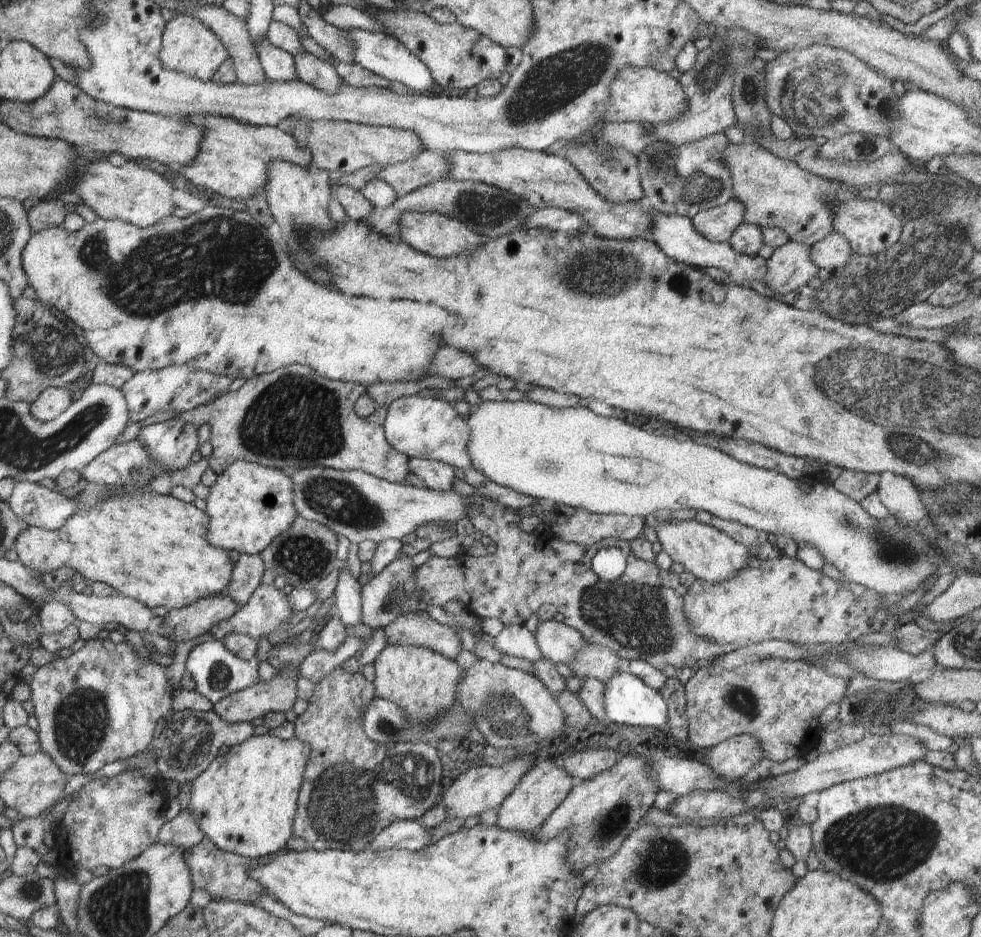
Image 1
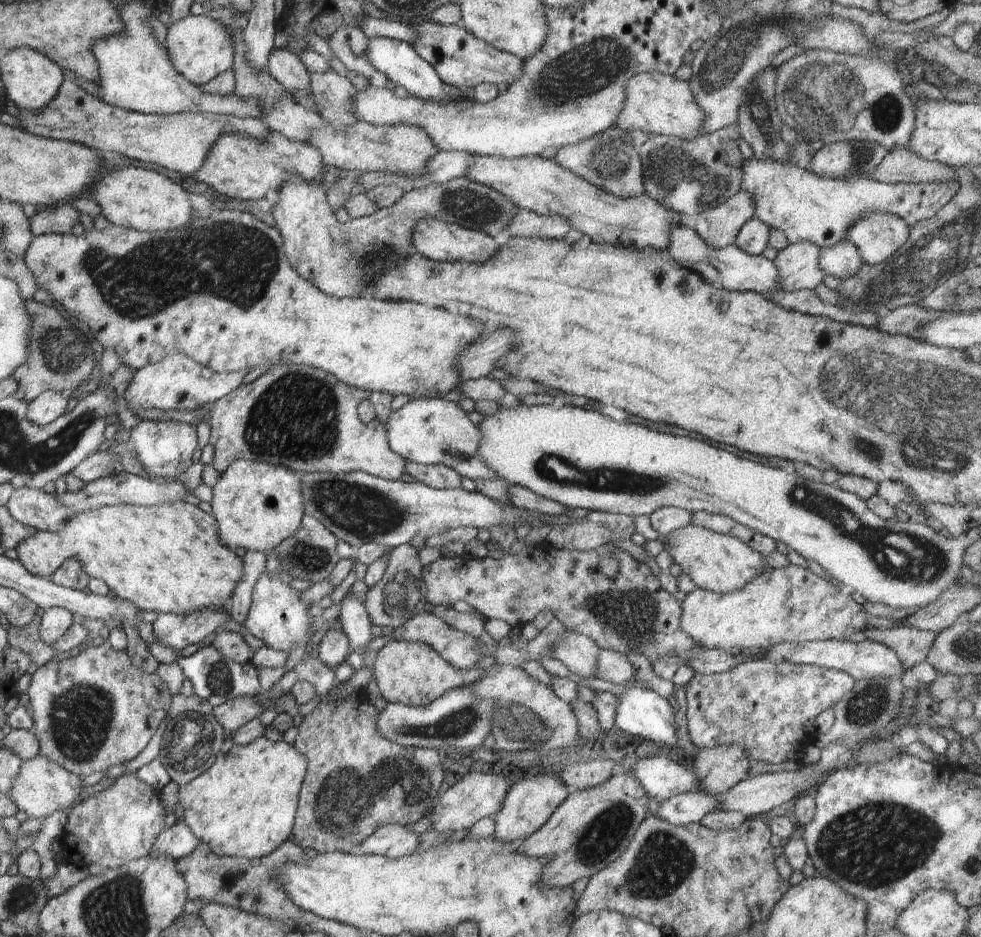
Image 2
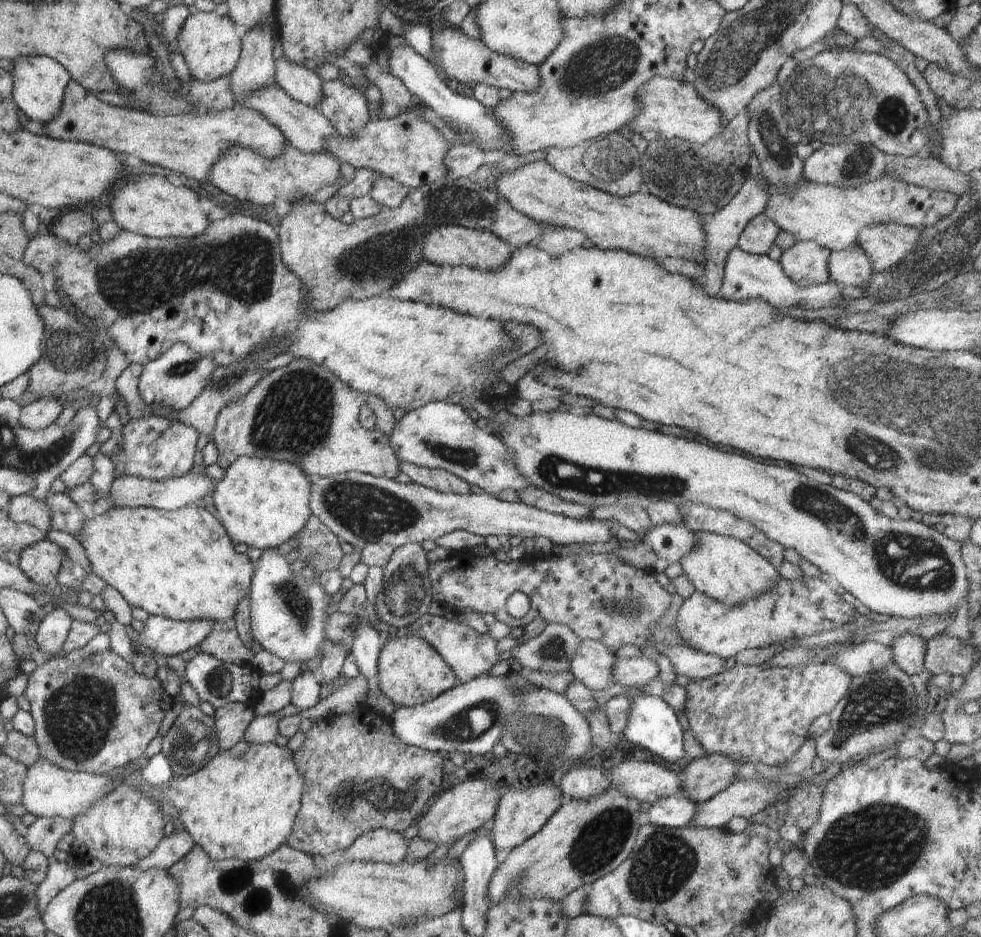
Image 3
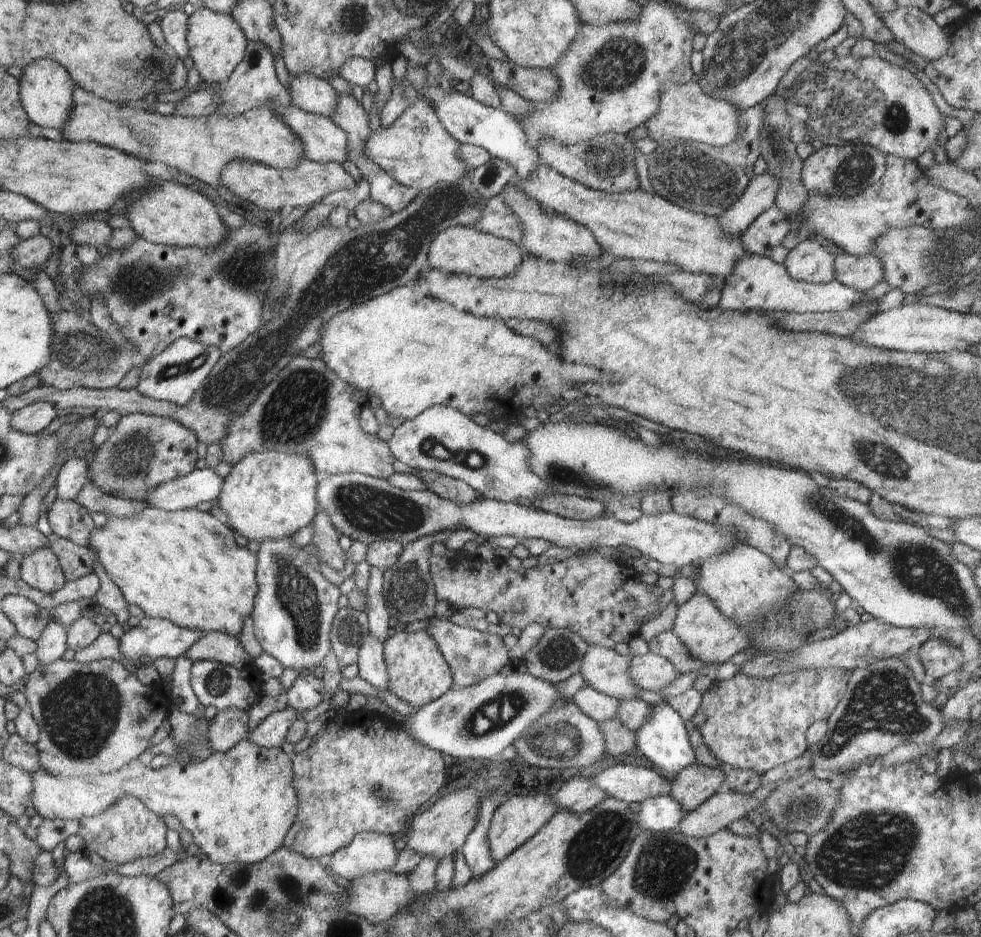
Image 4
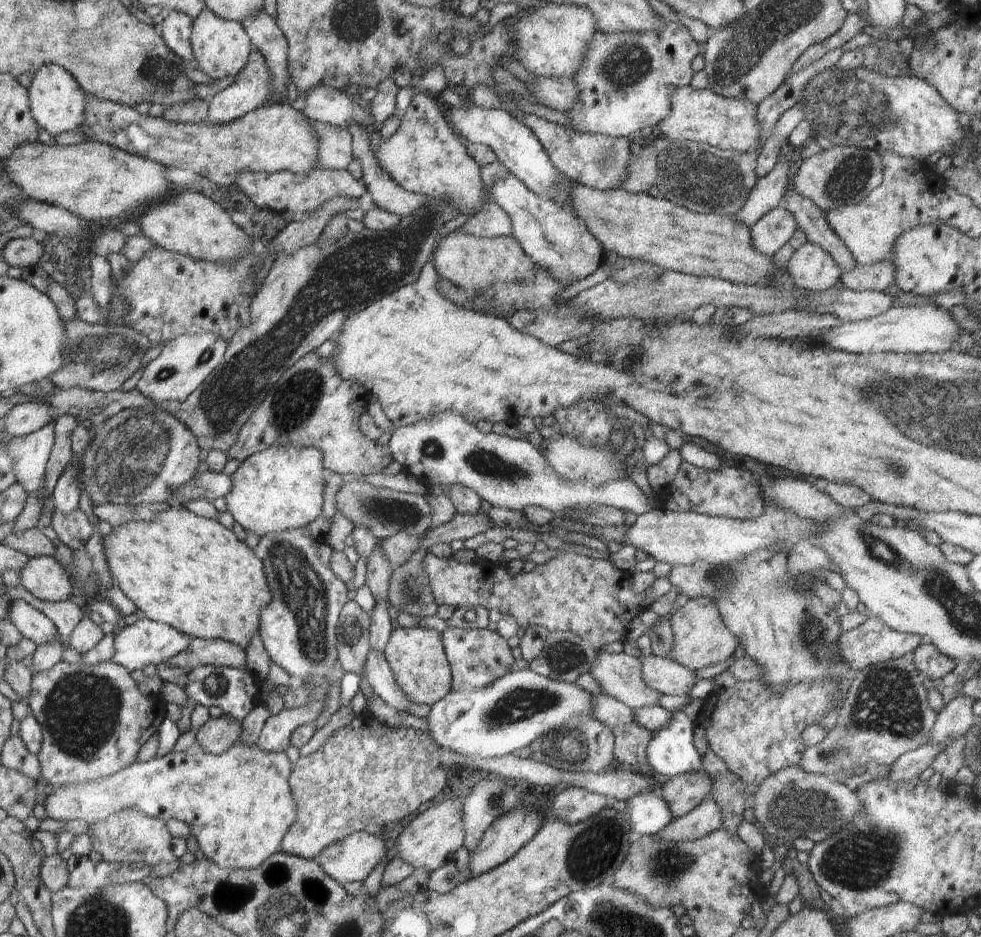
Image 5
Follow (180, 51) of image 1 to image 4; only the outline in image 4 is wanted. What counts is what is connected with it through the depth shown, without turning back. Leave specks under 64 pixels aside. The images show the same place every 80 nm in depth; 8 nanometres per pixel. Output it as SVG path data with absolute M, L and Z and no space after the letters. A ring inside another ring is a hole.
M208 7L196 9L188 17L186 40L189 46L189 56L200 78L208 85L220 86L224 85L234 68L242 60L249 41L230 13L214 12Z

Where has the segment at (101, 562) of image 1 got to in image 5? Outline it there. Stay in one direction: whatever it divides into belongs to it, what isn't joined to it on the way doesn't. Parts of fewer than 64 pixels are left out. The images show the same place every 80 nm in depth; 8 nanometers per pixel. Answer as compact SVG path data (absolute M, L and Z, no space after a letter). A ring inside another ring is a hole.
M178 506L178 508L170 507L168 510L160 511L154 520L130 521L123 525L112 527L110 533L102 536L102 544L109 572L113 579L116 580L116 584L120 586L120 590L122 590L150 620L169 624L176 630L187 634L190 638L206 640L224 639L237 644L244 650L250 642L250 639L253 639L253 634L260 632L259 616L261 608L265 607L272 600L272 594L265 580L262 561L254 554L251 548L246 546L246 543L236 538L234 531L224 527L218 520L197 516L185 506ZM51 556L29 558L21 570L22 586L36 598L51 603L70 598L74 581Z

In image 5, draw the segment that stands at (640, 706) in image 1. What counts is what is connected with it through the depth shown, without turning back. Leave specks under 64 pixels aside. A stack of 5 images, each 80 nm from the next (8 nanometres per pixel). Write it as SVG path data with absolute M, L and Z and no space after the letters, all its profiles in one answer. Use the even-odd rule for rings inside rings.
M674 711L667 725L652 730L653 739L647 742L646 756L652 768L668 778L684 773L695 773L704 771L701 754L696 750L693 743L693 730L695 722L682 711Z

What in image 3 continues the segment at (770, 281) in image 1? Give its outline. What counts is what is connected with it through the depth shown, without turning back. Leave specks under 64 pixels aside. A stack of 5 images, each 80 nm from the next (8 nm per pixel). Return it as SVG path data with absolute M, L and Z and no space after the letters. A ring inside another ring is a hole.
M798 241L783 251L779 260L784 274L798 287L828 283L831 278L826 266L830 251L814 241Z

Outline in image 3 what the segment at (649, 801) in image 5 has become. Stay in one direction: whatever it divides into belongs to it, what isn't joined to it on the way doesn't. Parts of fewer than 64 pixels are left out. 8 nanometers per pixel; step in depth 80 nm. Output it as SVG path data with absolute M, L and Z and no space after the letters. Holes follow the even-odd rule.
M686 794L681 797L671 796L651 803L645 821L659 827L682 828L691 824L700 803L690 800Z

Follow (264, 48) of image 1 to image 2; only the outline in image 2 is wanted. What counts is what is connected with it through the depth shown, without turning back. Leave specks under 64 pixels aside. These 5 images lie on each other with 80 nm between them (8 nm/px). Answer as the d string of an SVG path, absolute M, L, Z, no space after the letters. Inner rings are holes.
M274 46L269 56L268 72L276 82L283 86L288 94L293 92L311 94L307 68L287 48Z

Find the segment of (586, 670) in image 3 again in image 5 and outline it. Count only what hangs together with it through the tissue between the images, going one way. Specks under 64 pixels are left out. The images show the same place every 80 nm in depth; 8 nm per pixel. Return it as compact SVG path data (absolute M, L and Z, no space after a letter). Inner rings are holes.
M598 651L596 658L589 670L592 678L598 682L600 688L608 696L623 702L629 709L660 705L658 698L661 696L654 689L649 689L641 675L641 660L637 656L627 652L607 653Z

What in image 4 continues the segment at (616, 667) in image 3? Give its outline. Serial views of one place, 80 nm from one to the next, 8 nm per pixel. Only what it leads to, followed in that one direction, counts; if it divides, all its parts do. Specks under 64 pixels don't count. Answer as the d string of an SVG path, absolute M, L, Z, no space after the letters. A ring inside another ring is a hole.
M650 652L633 655L627 673L634 685L654 692L670 685L679 676L669 660Z

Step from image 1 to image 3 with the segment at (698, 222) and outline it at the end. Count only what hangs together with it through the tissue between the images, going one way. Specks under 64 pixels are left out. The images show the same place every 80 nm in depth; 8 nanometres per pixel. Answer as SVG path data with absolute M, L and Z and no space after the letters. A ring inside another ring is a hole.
M762 174L750 176L740 187L738 194L724 208L700 216L705 229L705 255L703 256L705 273L702 276L704 279L702 284L711 297L718 297L721 292L726 255L737 246L740 233L746 228L747 222L762 213L766 206L769 196L765 191L765 184L766 180Z

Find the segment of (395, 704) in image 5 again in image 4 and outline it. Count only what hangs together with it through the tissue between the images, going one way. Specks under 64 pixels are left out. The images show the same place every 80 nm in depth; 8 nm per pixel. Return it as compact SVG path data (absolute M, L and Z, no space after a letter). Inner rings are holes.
M370 634L366 635L362 646L360 646L357 665L361 678L378 690L388 690L388 673L383 657L383 643Z

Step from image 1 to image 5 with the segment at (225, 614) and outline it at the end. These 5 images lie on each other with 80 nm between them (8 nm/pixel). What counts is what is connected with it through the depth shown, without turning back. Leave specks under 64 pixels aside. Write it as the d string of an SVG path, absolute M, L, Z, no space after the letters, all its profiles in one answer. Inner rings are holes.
M148 617L138 619L132 625L123 624L121 629L120 633L114 637L115 653L111 660L130 672L140 669L146 672L153 670L158 664L180 654L191 641L187 634L176 630L173 626L150 620Z

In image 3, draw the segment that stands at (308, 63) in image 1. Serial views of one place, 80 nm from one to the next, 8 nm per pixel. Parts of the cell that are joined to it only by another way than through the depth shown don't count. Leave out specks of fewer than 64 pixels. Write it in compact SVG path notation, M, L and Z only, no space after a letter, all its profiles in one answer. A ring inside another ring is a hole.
M343 78L334 80L322 79L321 99L317 102L316 108L343 137L355 135L369 121L367 100L361 93L360 87L354 86Z

